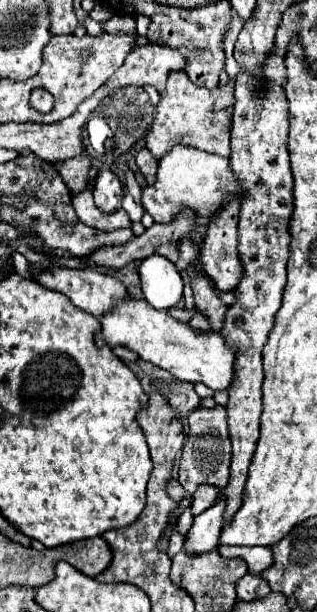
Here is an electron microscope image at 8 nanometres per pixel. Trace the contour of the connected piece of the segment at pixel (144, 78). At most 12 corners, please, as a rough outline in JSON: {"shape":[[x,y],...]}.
{"shape":[[150,43],[132,49],[126,87],[162,93],[168,73],[184,69],[180,51]]}

